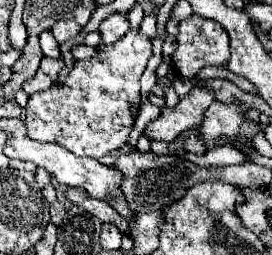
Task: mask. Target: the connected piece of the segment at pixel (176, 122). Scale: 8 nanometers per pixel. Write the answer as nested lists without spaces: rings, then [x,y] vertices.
[[[193,87],[173,109],[165,107],[157,119],[149,121],[143,135],[151,141],[175,141],[183,131],[195,129],[203,123],[203,113],[213,99],[215,97],[209,89]]]

